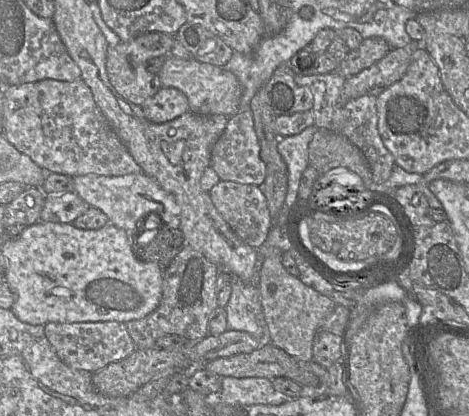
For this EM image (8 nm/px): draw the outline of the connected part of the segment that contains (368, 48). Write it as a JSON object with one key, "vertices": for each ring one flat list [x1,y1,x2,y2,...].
{"vertices":[[383,38,364,39,357,49,350,51,340,62,336,72,345,78,356,75,382,59,390,50,390,46]]}

